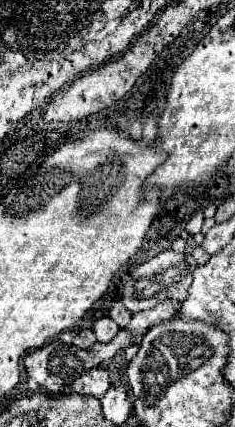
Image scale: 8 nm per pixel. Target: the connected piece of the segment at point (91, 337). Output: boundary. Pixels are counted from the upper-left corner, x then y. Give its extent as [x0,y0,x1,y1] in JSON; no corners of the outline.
[75,330,97,350]

